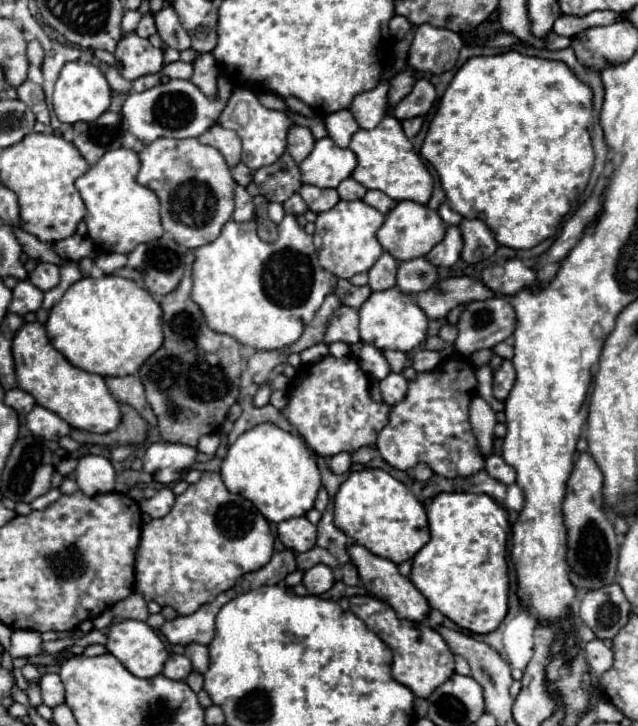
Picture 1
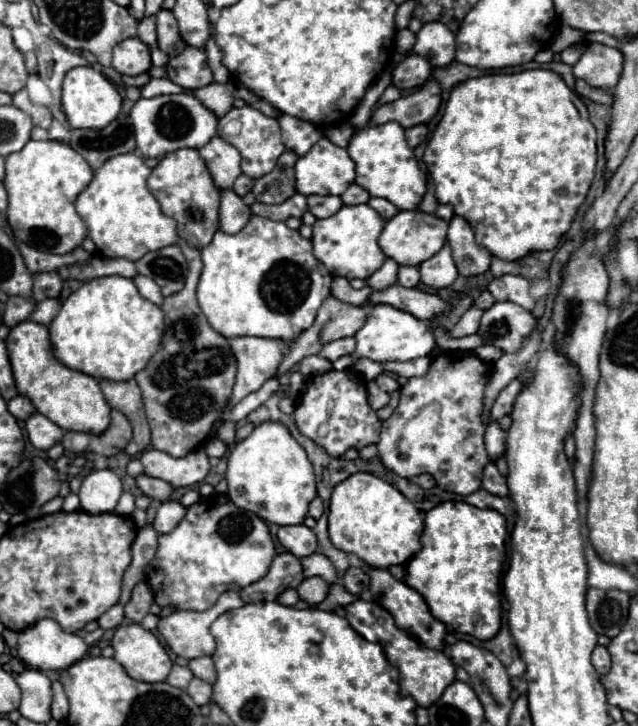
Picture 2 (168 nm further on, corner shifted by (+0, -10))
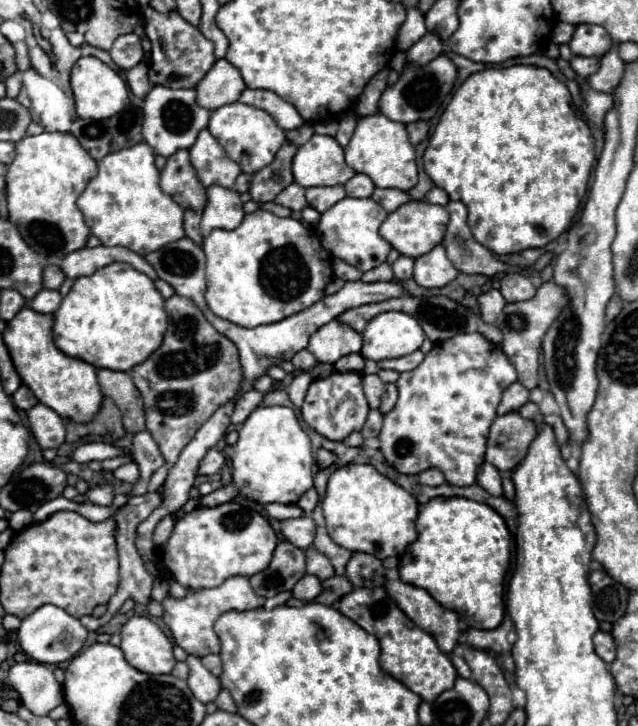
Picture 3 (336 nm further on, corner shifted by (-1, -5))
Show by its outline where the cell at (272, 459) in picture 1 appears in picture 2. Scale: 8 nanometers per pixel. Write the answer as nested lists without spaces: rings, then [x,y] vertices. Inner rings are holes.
[[[279,421],[255,425],[251,435],[235,445],[229,455],[225,473],[229,499],[275,525],[299,525],[307,515],[309,503],[317,497],[313,465],[305,449],[293,439],[289,429]]]

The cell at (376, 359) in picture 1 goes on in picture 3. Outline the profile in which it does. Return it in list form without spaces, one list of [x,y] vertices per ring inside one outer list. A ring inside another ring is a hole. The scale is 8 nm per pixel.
[[[386,384],[386,390],[384,390],[384,396],[382,396],[380,410],[386,414],[388,410],[392,410],[392,406],[396,404],[396,400],[398,400],[398,390],[396,390],[396,384]]]

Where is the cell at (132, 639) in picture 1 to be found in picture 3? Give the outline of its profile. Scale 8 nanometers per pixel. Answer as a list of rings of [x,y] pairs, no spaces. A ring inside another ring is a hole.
[[[132,616],[120,636],[120,650],[130,666],[146,674],[170,674],[176,664],[172,642],[148,616]]]

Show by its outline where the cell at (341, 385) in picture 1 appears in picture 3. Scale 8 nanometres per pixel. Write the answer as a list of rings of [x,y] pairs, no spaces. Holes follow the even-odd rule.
[[[332,372],[324,378],[316,378],[308,388],[306,400],[300,410],[302,410],[304,422],[312,430],[316,430],[328,440],[342,442],[352,432],[362,430],[368,410],[370,410],[364,398],[364,390],[362,390],[362,374],[360,372]]]

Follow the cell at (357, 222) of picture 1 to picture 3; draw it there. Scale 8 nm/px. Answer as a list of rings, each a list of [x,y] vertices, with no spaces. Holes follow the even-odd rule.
[[[342,198],[336,206],[332,206],[330,210],[326,210],[318,222],[318,236],[322,240],[324,250],[334,256],[344,260],[346,264],[366,272],[372,270],[376,266],[380,266],[388,252],[392,250],[392,246],[378,234],[380,224],[386,220],[388,212],[374,202],[372,198]]]

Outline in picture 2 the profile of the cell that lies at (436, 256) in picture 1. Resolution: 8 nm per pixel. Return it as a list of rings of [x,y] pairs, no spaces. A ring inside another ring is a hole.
[[[445,245],[437,255],[419,265],[421,283],[427,287],[449,287],[457,279],[457,267],[451,259],[451,249]]]

